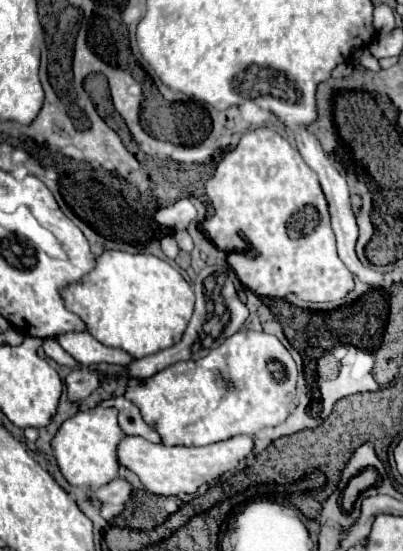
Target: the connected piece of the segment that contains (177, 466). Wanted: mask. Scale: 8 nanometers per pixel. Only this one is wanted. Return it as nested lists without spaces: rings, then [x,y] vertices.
[[[236,435],[206,447],[166,447],[154,445],[142,437],[126,437],[118,447],[120,465],[134,471],[144,487],[154,495],[180,495],[180,493],[196,493],[202,485],[214,485],[222,479],[222,475],[236,469],[240,463],[252,455],[254,437]]]

